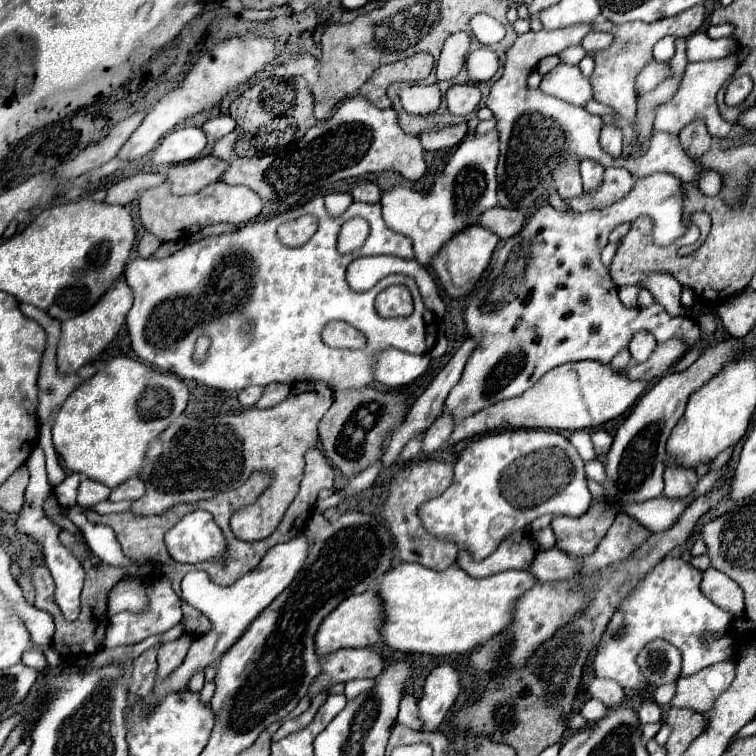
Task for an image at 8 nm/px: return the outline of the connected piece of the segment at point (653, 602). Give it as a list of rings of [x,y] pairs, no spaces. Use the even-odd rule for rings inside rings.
[[[666,557],[660,561],[660,565],[654,567],[644,577],[644,585],[632,593],[622,607],[616,611],[612,621],[608,623],[608,629],[604,631],[604,637],[598,645],[598,653],[594,657],[594,675],[606,677],[616,681],[620,687],[640,689],[644,687],[644,679],[640,671],[636,669],[636,653],[640,647],[654,639],[666,639],[682,653],[682,675],[694,675],[704,667],[710,667],[712,663],[730,659],[734,653],[732,639],[728,635],[712,641],[710,645],[700,643],[702,631],[714,631],[724,633],[730,623],[732,615],[728,611],[716,607],[702,591],[700,591],[700,579],[702,573],[690,567],[690,563],[682,559]]]

